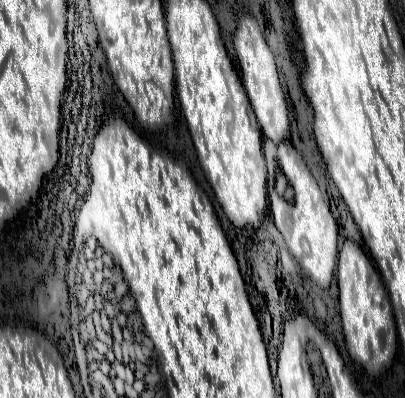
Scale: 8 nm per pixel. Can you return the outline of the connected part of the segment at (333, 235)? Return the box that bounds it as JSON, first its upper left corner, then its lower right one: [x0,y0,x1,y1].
[263,138,339,288]

